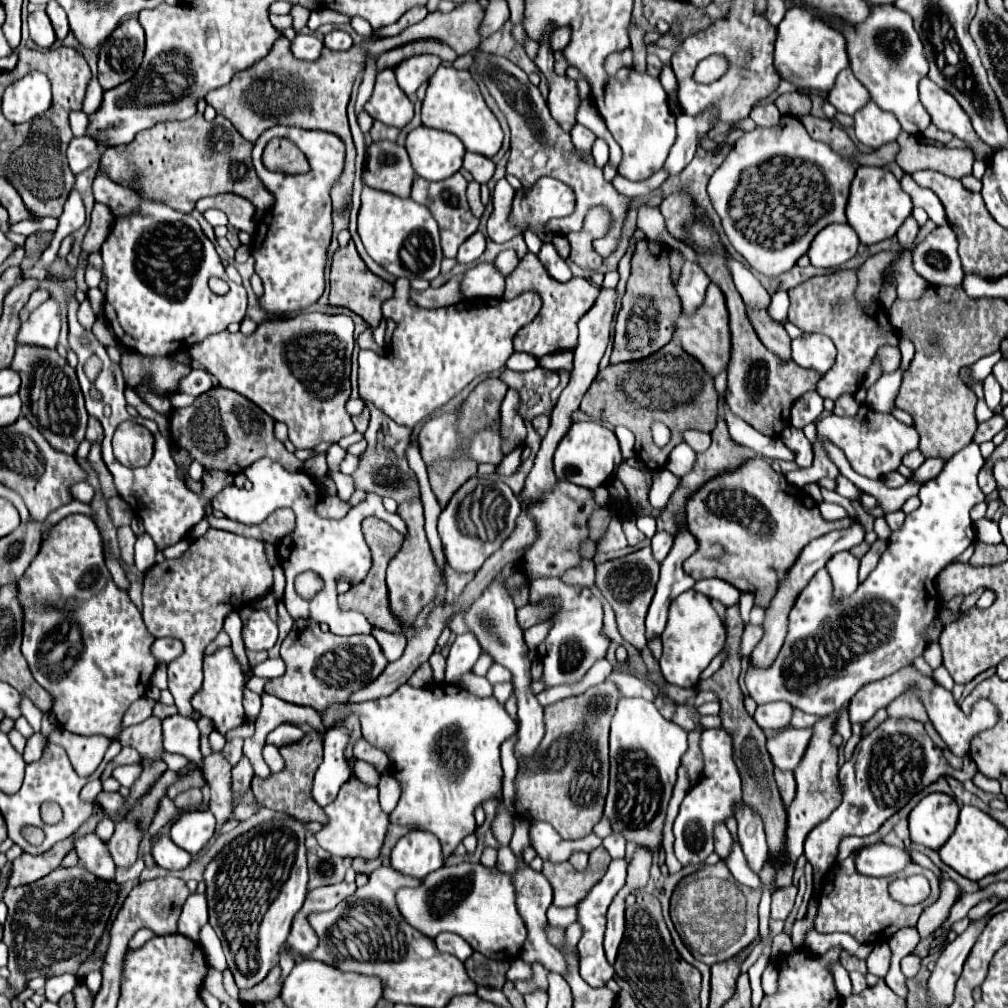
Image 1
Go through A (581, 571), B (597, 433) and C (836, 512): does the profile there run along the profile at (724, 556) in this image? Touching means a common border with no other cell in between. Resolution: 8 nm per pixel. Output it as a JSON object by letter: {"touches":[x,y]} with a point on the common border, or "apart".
{"A":"apart","B":"apart","C":{"touches":[826,518]}}

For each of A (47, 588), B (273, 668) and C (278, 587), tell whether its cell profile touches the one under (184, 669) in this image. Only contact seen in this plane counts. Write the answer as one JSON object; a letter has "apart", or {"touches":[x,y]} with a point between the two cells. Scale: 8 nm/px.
{"A":{"touches":[146,626]},"B":"apart","C":{"touches":[273,578]}}

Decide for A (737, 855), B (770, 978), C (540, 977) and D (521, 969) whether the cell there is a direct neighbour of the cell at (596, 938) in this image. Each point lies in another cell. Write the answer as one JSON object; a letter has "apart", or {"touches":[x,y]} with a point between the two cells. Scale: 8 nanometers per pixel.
{"A":"apart","B":"apart","C":"apart","D":"apart"}

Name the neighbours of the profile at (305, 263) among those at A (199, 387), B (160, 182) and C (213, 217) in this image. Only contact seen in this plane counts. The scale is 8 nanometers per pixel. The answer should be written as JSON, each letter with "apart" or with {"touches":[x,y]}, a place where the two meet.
{"A":"apart","B":{"touches":[261,180]},"C":"apart"}

